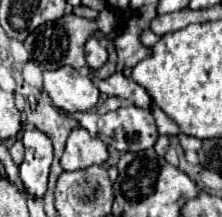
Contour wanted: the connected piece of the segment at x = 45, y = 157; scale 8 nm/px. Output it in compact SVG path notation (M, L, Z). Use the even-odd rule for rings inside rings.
M25 129L21 141L25 145L25 159L19 165L21 179L25 183L25 189L33 197L43 197L43 193L47 191L49 167L53 161L51 141L37 129Z

